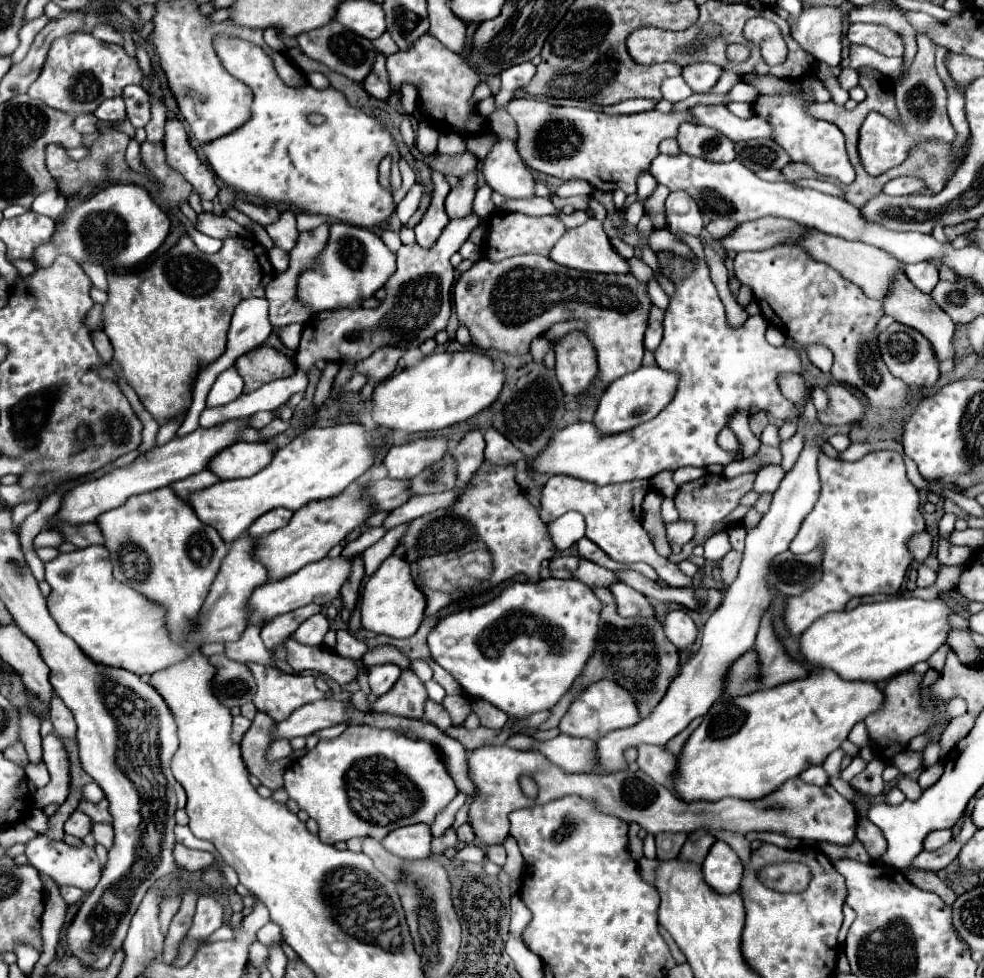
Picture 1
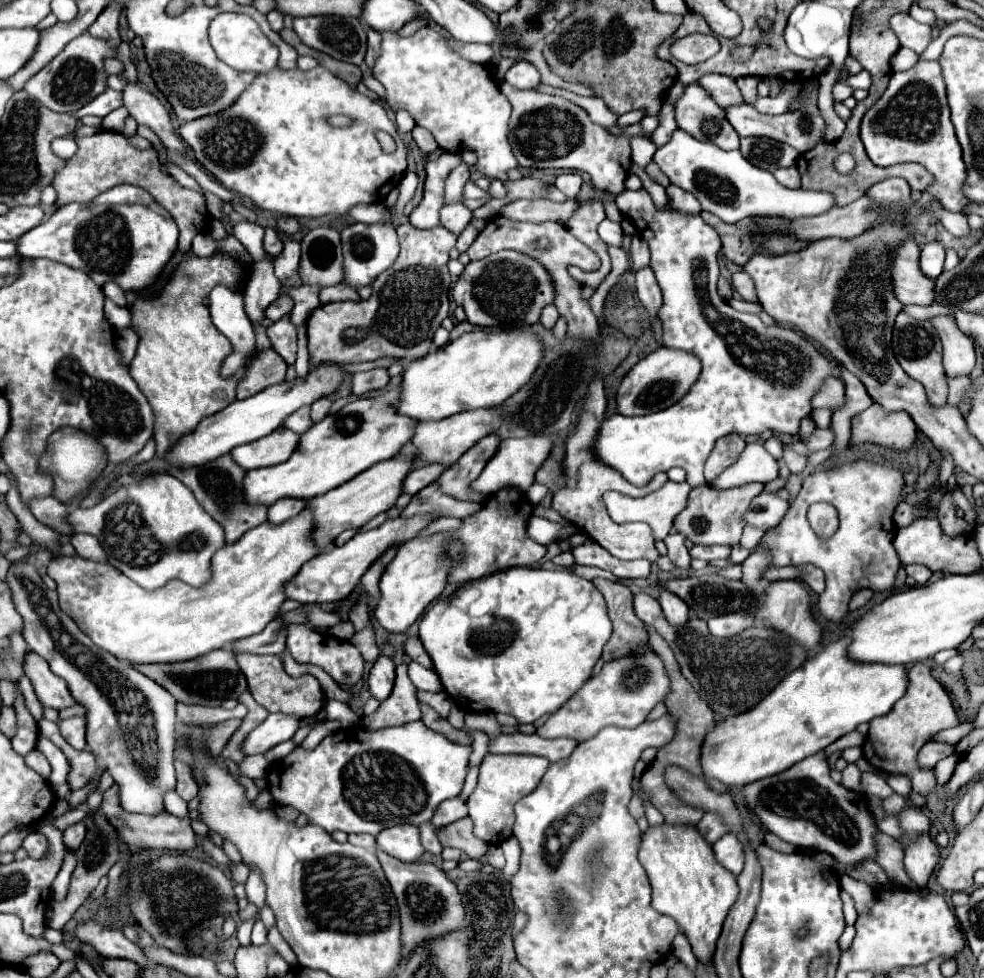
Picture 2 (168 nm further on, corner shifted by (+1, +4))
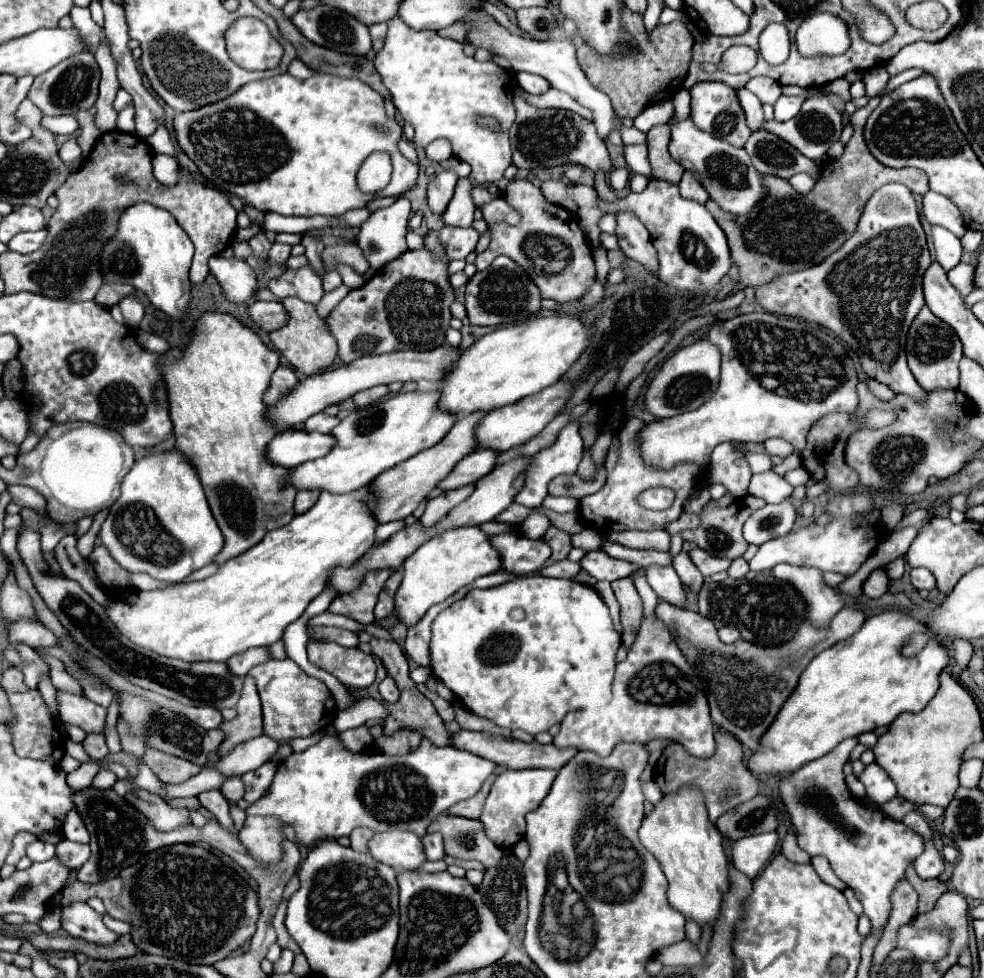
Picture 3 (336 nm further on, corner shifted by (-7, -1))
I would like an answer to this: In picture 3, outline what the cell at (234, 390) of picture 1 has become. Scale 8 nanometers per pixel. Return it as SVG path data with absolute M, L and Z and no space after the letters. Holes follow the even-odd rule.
M214 256L210 260L210 272L218 278L224 296L234 304L250 300L256 292L256 274L244 260Z

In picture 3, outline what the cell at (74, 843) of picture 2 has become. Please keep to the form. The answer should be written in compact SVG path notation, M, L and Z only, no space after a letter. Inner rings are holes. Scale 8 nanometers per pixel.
M64 838L64 840L60 840L56 844L56 858L68 870L80 870L84 866L84 862L90 858L90 846L88 844L70 842L70 840Z

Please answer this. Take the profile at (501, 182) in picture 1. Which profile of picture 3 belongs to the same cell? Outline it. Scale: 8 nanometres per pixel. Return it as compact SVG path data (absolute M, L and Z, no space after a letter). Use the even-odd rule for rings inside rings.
M398 18L388 22L388 36L382 50L374 56L374 66L392 92L400 118L416 128L412 138L414 146L426 148L437 137L448 138L454 156L472 166L470 180L474 184L494 184L502 180L504 170L512 164L508 128L516 118L512 104L514 82L508 70L492 60L478 62L464 54L460 42L442 38L432 30L412 30ZM478 116L496 118L502 130L492 132L478 126Z

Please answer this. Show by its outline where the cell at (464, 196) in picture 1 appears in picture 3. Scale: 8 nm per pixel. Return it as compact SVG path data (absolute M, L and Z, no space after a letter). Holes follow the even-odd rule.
M470 226L470 228L442 228L440 234L440 244L446 250L448 260L464 260L470 252L476 250L476 242L480 234Z

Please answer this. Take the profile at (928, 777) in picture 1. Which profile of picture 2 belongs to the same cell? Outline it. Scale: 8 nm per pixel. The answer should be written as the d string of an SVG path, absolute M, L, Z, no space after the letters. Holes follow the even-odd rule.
M954 753L954 755L948 755L946 759L942 759L942 761L936 763L936 767L934 767L934 775L936 775L936 783L938 783L940 787L950 779L956 761L958 761L958 755Z

